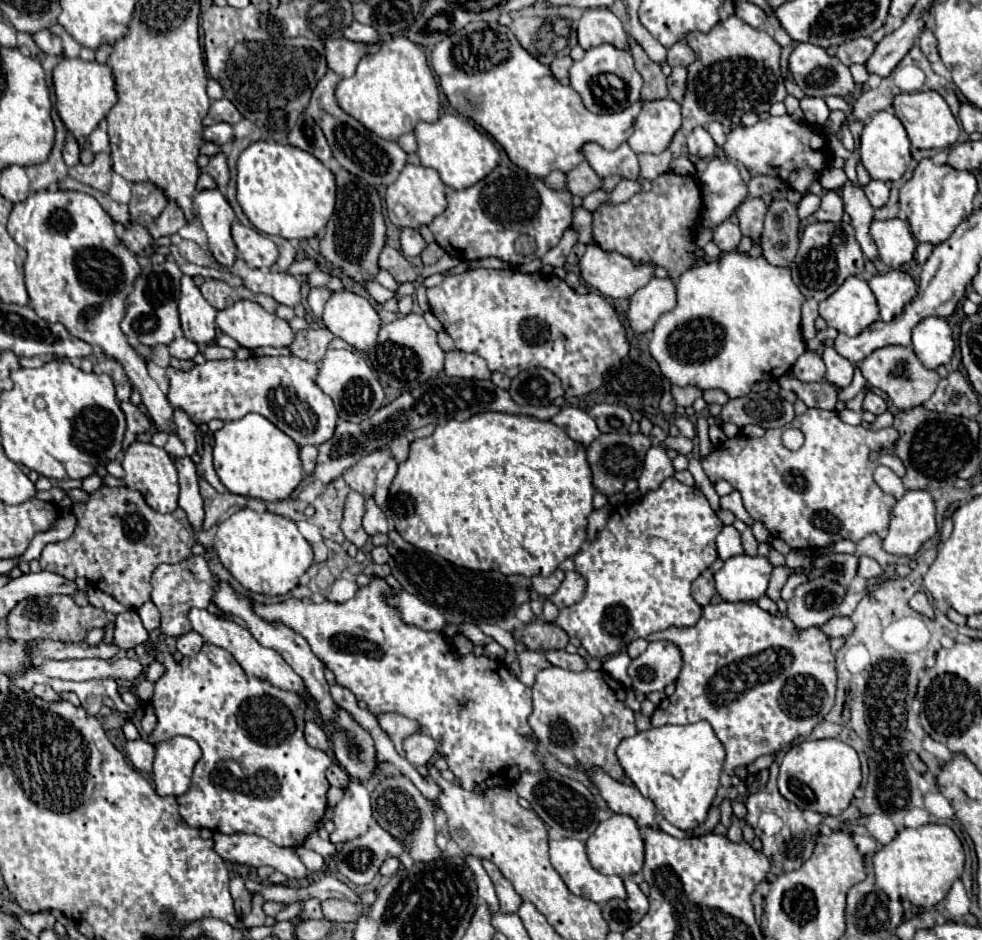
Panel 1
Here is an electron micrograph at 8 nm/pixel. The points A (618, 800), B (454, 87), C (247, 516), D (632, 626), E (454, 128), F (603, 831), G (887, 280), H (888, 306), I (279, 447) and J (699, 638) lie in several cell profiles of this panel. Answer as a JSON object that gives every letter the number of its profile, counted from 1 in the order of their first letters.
{"A":1,"B":2,"C":3,"D":4,"E":5,"F":6,"G":7,"H":7,"I":8,"J":9}

